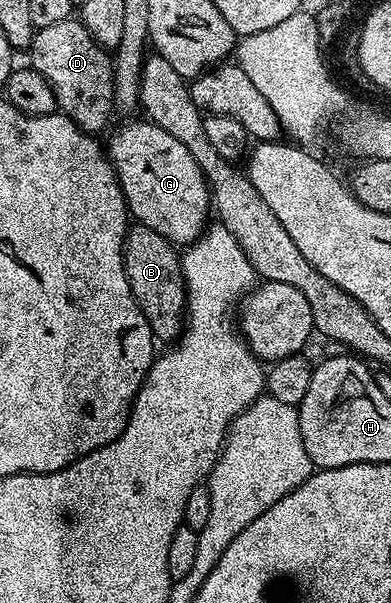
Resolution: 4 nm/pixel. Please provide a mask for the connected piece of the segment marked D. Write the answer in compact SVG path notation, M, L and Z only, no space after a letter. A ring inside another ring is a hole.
M74 17L61 20L61 24L49 24L49 28L38 28L31 38L29 55L30 69L41 72L55 93L55 105L67 118L73 119L81 129L92 136L102 135L113 111L115 80L113 77L113 58L104 47L96 42L94 36Z

